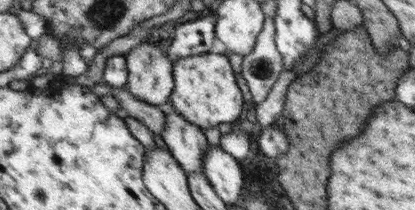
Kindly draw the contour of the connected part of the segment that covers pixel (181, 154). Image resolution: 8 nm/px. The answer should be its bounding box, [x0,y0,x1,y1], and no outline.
[162,102,209,175]

